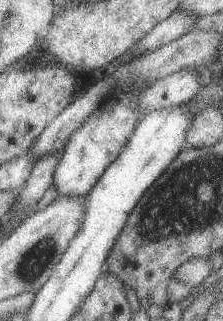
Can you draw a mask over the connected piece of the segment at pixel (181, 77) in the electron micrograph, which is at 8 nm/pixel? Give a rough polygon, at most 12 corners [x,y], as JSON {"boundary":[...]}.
{"boundary":[[196,67],[158,79],[138,98],[146,117],[190,103],[202,87]]}

